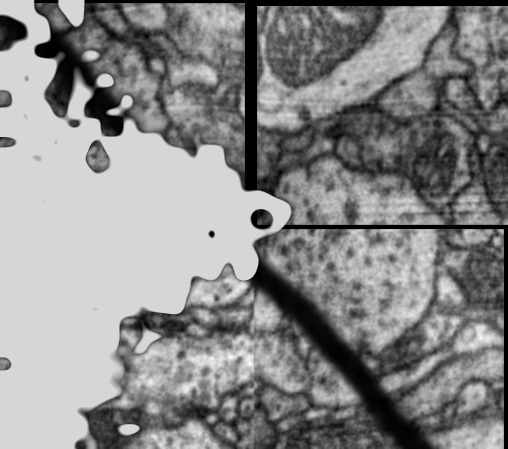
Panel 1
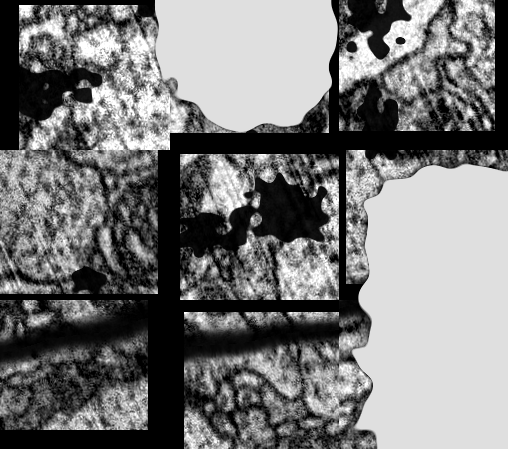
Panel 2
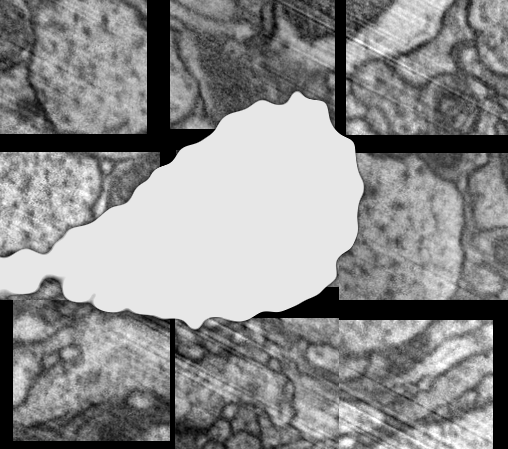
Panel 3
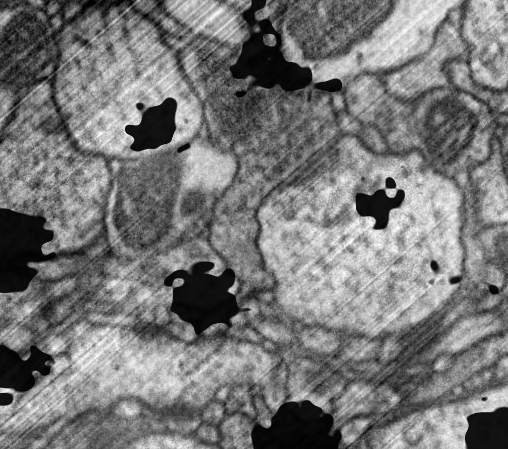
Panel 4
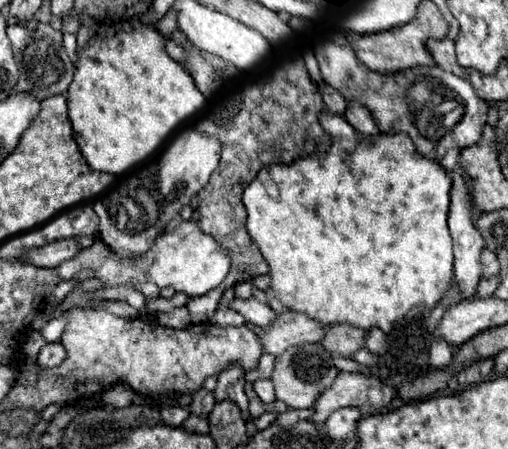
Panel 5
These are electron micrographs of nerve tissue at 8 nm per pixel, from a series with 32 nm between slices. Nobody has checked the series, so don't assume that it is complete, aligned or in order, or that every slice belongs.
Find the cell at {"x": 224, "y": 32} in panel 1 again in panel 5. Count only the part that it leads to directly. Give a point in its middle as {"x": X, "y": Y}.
{"x": 230, "y": 1}

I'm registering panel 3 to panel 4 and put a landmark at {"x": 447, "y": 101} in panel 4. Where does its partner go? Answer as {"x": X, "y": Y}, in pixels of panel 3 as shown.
{"x": 454, "y": 86}

